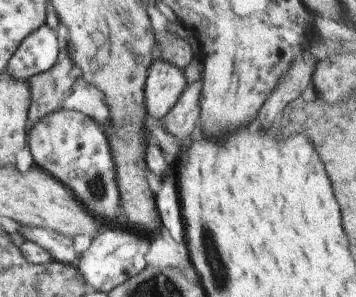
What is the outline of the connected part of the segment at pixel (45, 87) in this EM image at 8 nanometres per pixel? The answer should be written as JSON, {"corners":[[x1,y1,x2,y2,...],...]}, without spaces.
{"corners":[[60,38,59,56,56,64,43,73,32,76,28,81,30,102,27,112,26,133,44,116,63,108,72,88,78,82,79,74,72,72,72,58,64,38]]}

